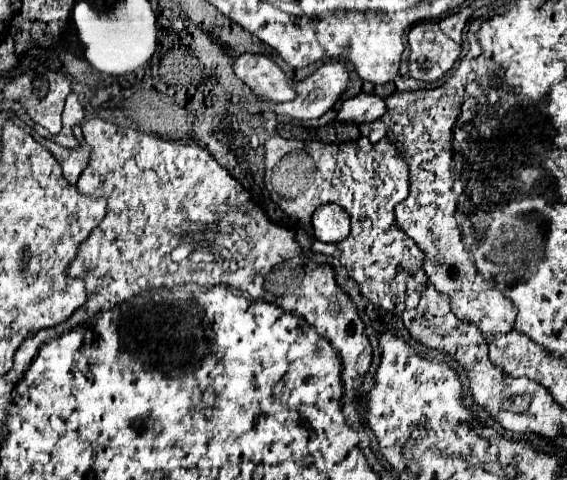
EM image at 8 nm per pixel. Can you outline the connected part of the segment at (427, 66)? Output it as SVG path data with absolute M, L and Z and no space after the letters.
M418 23L408 33L410 75L418 81L438 81L458 59L460 45L446 37L438 23Z

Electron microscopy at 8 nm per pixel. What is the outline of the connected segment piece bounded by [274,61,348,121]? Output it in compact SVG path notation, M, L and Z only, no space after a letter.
M326 63L318 67L310 77L292 83L296 99L274 105L276 115L290 117L294 121L318 119L340 99L348 87L348 71L344 63Z

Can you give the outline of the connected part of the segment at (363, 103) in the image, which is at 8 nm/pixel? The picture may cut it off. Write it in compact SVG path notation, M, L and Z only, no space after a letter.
M360 93L342 103L340 111L336 113L336 119L342 123L362 123L362 121L380 119L384 113L386 113L386 107L380 97Z

